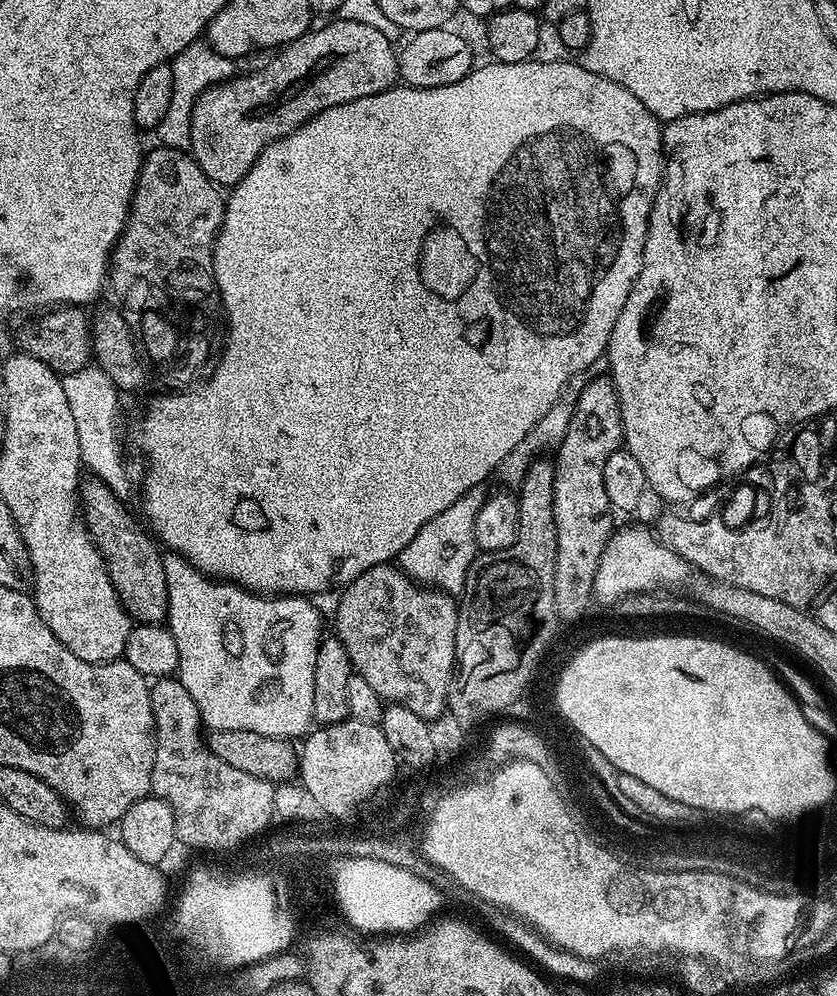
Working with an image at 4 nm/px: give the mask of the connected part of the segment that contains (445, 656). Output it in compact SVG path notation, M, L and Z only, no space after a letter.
M392 562L366 570L341 592L344 593L336 608L334 635L346 648L353 673L366 678L381 701L406 706L406 710L414 710L414 714L429 722L435 721L435 716L445 715L452 669L456 667L457 601L447 592L417 584Z

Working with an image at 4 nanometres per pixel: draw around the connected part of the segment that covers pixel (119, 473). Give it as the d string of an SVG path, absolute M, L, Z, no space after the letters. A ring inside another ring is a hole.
M89 366L63 377L62 390L66 390L66 402L78 429L78 450L80 463L88 468L95 479L100 480L115 496L127 497L132 488L132 472L124 465L124 444L120 441L120 399L121 393L105 372Z

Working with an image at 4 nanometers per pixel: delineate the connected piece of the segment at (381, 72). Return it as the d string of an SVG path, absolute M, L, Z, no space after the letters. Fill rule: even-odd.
M339 18L329 20L332 20L329 24L321 28L313 27L294 42L285 44L265 68L249 76L233 75L231 79L206 89L194 102L190 122L190 155L206 178L218 186L235 186L248 173L250 166L254 166L262 149L270 146L270 142L298 130L298 126L322 110L330 110L330 106L342 106L342 102L354 102L354 98L366 98L370 94L384 92L397 83L398 52L386 34L374 30L374 26L366 26L366 22Z

